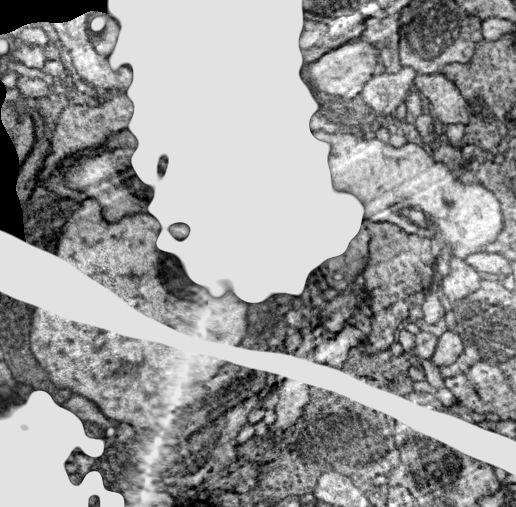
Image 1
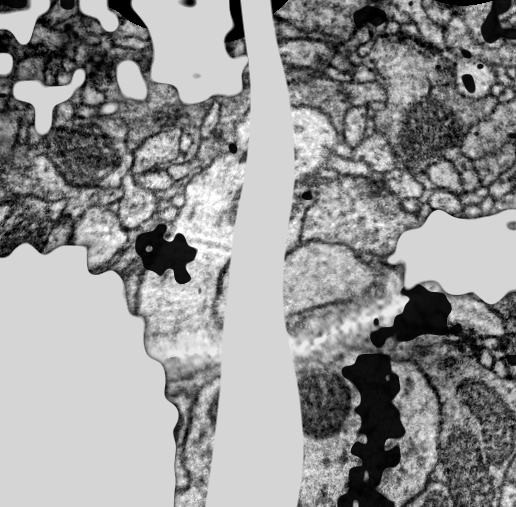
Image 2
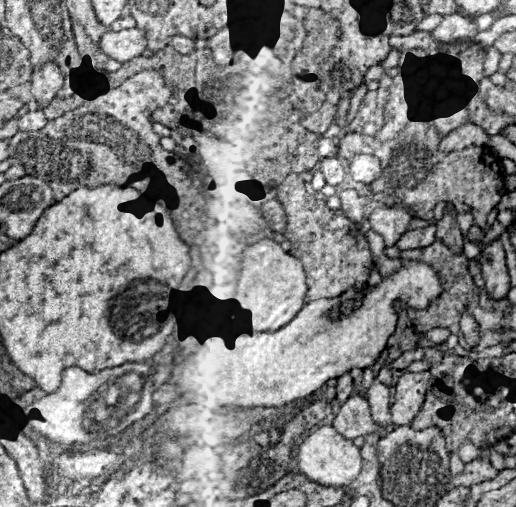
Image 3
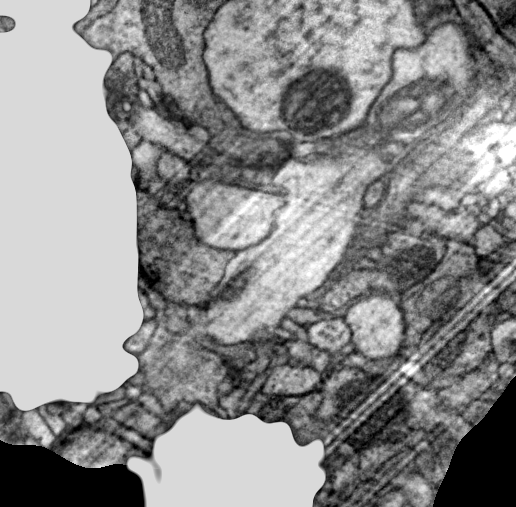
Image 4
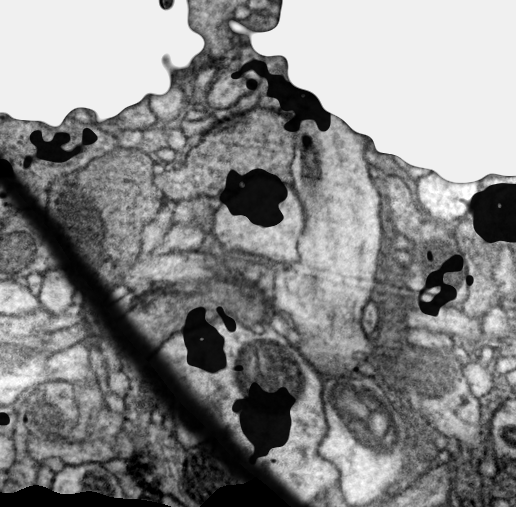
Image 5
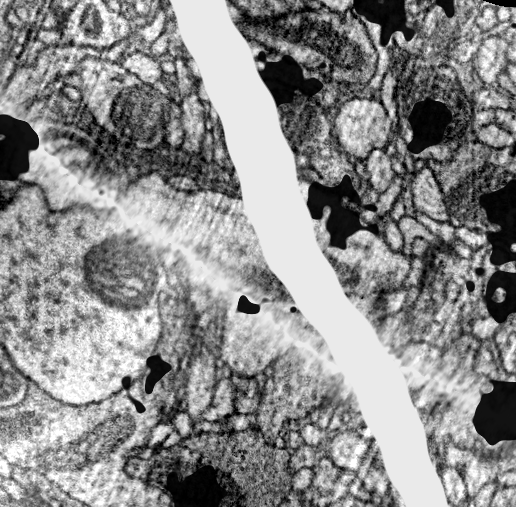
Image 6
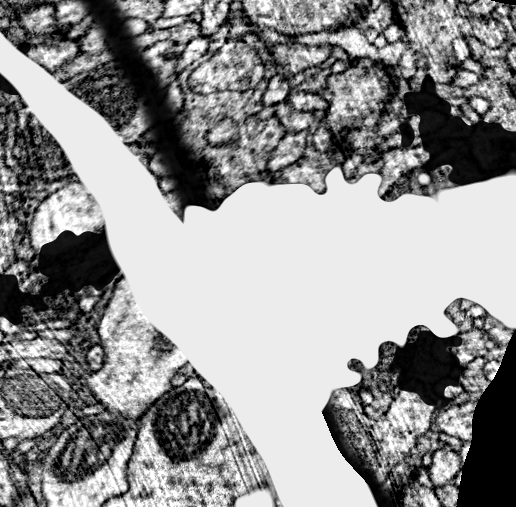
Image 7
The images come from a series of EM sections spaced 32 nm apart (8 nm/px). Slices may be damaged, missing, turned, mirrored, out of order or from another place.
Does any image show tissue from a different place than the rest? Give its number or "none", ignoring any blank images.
none

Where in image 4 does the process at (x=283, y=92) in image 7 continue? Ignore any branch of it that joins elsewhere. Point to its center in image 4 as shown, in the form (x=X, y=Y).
(x=149, y=401)

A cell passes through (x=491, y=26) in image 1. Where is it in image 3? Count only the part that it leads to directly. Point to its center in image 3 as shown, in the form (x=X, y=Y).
(x=467, y=451)

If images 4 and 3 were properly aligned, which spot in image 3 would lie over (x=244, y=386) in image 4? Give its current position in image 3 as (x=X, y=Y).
(x=429, y=353)

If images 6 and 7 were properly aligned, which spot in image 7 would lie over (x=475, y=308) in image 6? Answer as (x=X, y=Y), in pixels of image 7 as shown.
(x=253, y=100)

